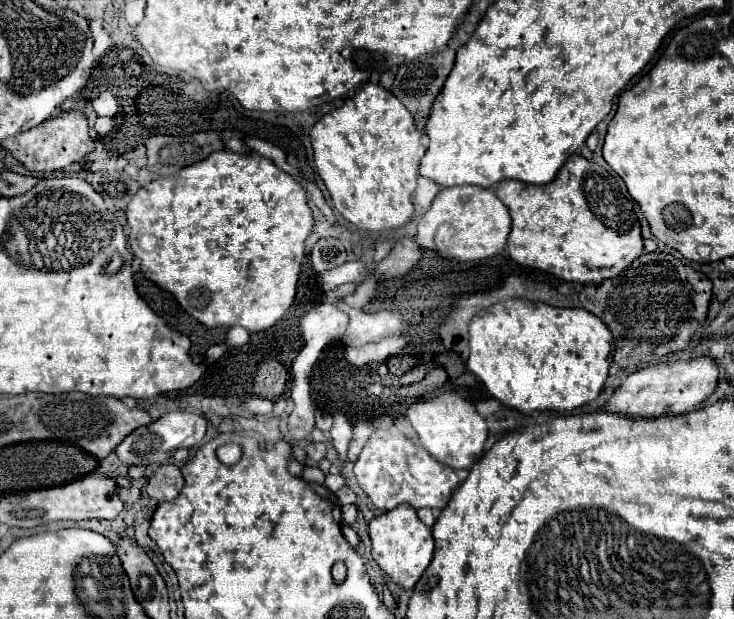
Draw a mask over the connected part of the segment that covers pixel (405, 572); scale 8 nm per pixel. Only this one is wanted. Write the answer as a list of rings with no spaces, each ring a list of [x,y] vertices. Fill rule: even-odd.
[[[401,503],[399,507],[373,517],[369,523],[369,537],[373,541],[373,559],[377,561],[377,565],[397,585],[401,585],[403,589],[413,589],[433,557],[431,529],[419,521],[415,509],[407,503]]]

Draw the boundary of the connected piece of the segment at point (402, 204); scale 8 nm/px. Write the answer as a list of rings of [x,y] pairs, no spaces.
[[[365,83],[363,89],[357,89],[341,109],[323,115],[309,131],[309,137],[313,143],[313,161],[317,171],[331,193],[335,209],[347,221],[367,231],[395,229],[407,223],[413,213],[411,195],[417,187],[417,169],[425,149],[421,145],[421,135],[415,129],[411,113],[403,107],[403,103],[399,103],[399,99],[395,99],[395,95],[391,95],[381,85]]]

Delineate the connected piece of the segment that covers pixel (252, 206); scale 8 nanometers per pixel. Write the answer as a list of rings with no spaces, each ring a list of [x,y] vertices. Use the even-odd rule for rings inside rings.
[[[215,151],[201,163],[181,169],[177,175],[159,177],[159,179],[151,181],[149,185],[141,187],[129,201],[125,215],[127,215],[127,225],[129,225],[129,245],[131,245],[131,251],[141,259],[141,273],[149,281],[153,281],[157,287],[161,287],[163,291],[169,291],[177,299],[177,303],[183,307],[183,311],[187,311],[193,319],[197,319],[205,327],[213,329],[213,327],[223,327],[223,325],[225,327],[241,325],[247,331],[259,333],[259,331],[273,327],[285,315],[285,311],[291,307],[295,293],[297,293],[301,263],[305,259],[305,239],[309,237],[311,227],[313,227],[313,215],[307,205],[305,189],[289,173],[277,169],[271,159],[261,157],[257,153],[239,155],[233,151]]]

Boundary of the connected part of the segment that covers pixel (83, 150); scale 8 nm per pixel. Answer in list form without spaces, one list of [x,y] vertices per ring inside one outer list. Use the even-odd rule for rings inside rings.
[[[69,109],[69,111],[59,113],[57,117],[43,121],[39,127],[25,131],[23,135],[13,135],[11,139],[3,139],[1,147],[9,151],[19,163],[23,163],[27,171],[45,173],[45,171],[57,171],[71,163],[81,161],[85,155],[93,151],[95,141],[89,137],[87,115],[79,109]]]

